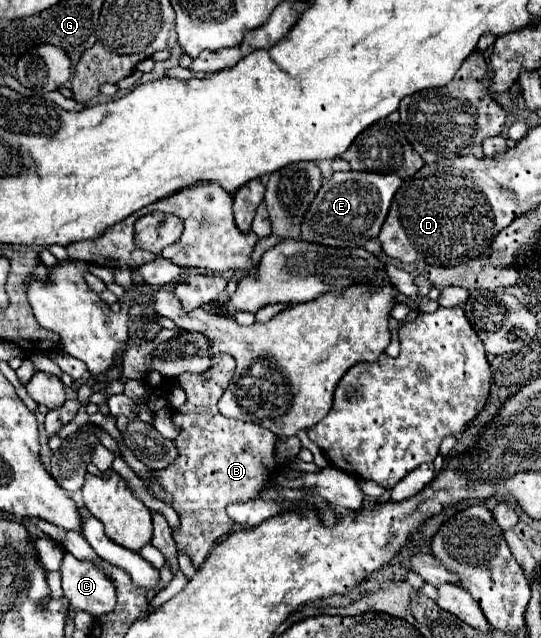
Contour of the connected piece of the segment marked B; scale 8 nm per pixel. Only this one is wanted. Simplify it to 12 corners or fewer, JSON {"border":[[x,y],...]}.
{"border":[[215,355],[179,375],[173,495],[177,549],[195,567],[234,526],[225,507],[267,491],[277,437],[227,419],[235,371]]}

